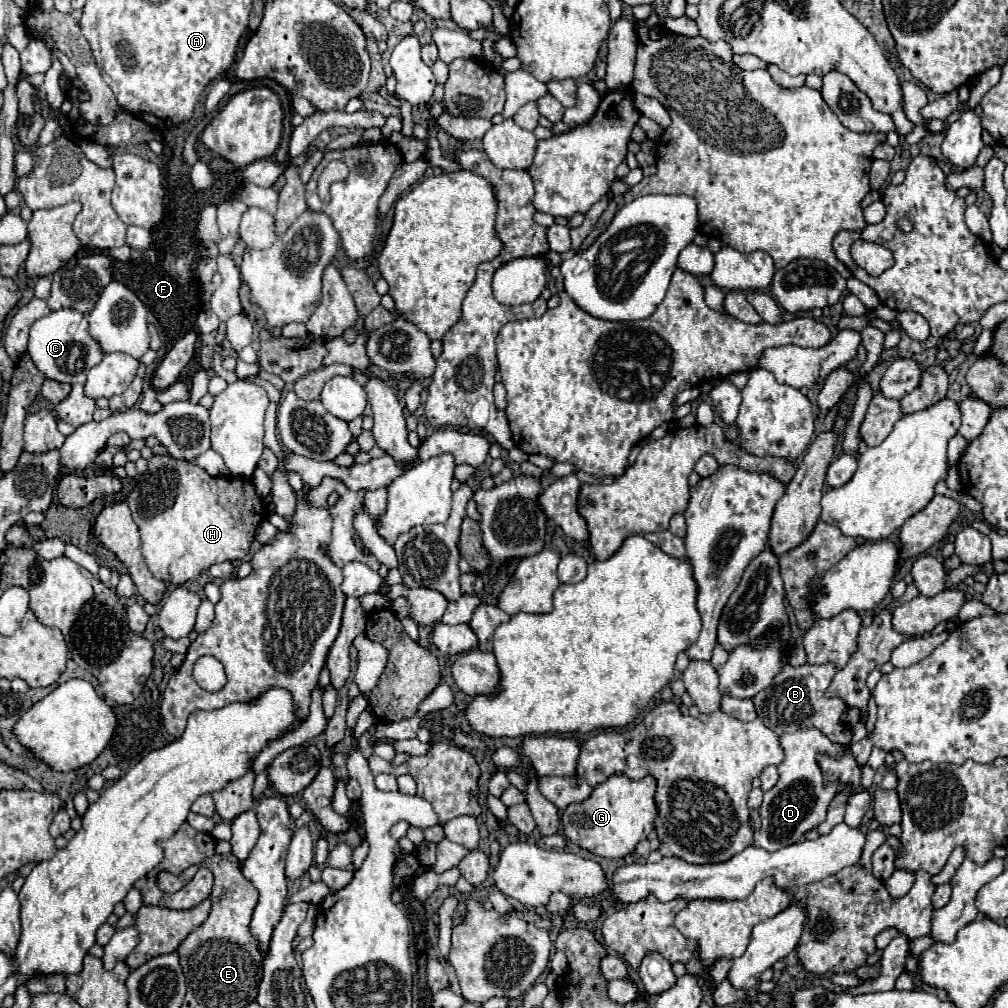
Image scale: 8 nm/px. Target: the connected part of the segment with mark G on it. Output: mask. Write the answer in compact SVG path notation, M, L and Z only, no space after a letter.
M622 774L610 776L606 782L594 788L588 800L580 804L570 804L562 812L562 830L568 840L596 856L624 858L638 846L638 842L646 840L648 834L654 830L654 792L656 780L652 776L646 776L642 780L630 780Z

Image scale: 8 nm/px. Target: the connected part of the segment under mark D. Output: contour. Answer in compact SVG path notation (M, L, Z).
M816 728L798 730L794 734L780 736L780 744L786 752L784 760L778 764L778 782L764 792L762 804L760 804L760 830L754 830L754 844L756 848L764 848L768 852L776 852L784 846L796 844L804 840L804 834L814 830L818 824L826 820L826 810L836 796L836 790L840 782L824 782L822 770L818 766L818 754L826 754L830 758L840 758L846 752L844 744L832 742L828 736L824 736Z

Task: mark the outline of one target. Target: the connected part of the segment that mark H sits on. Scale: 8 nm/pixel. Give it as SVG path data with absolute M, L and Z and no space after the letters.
M170 456L150 458L146 474L140 476L138 484L128 496L128 506L132 510L134 522L138 524L142 538L142 554L146 558L150 572L158 580L164 580L166 584L172 582L176 586L198 578L212 564L226 560L230 562L242 560L250 550L258 524L264 520L264 504L258 498L252 480L244 478L228 480L222 476L210 476L204 468Z

